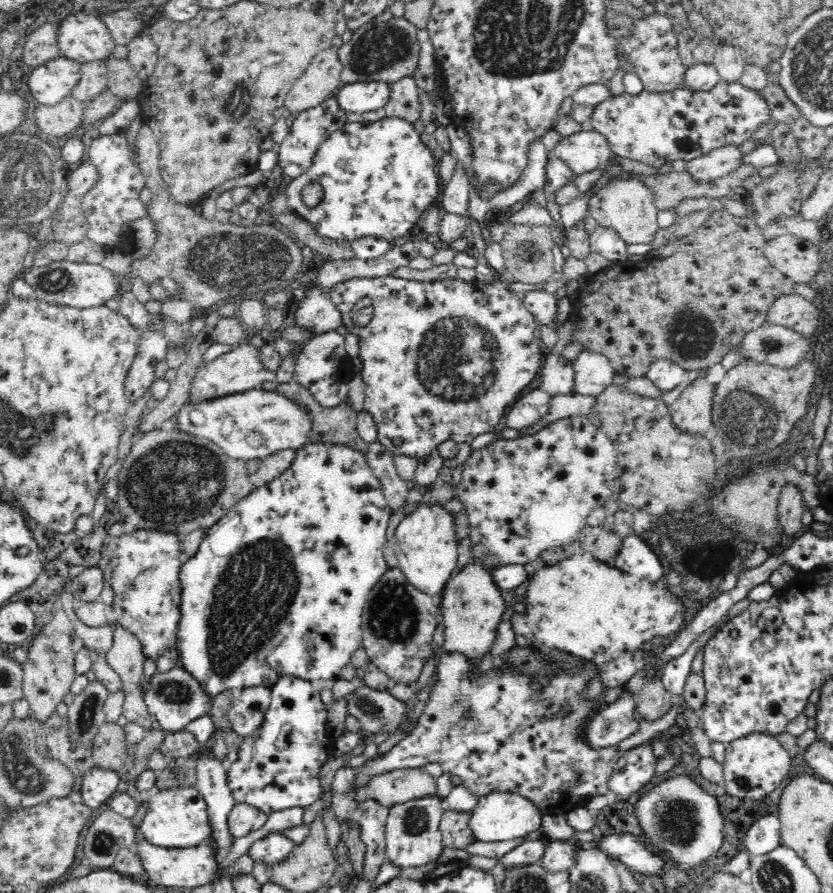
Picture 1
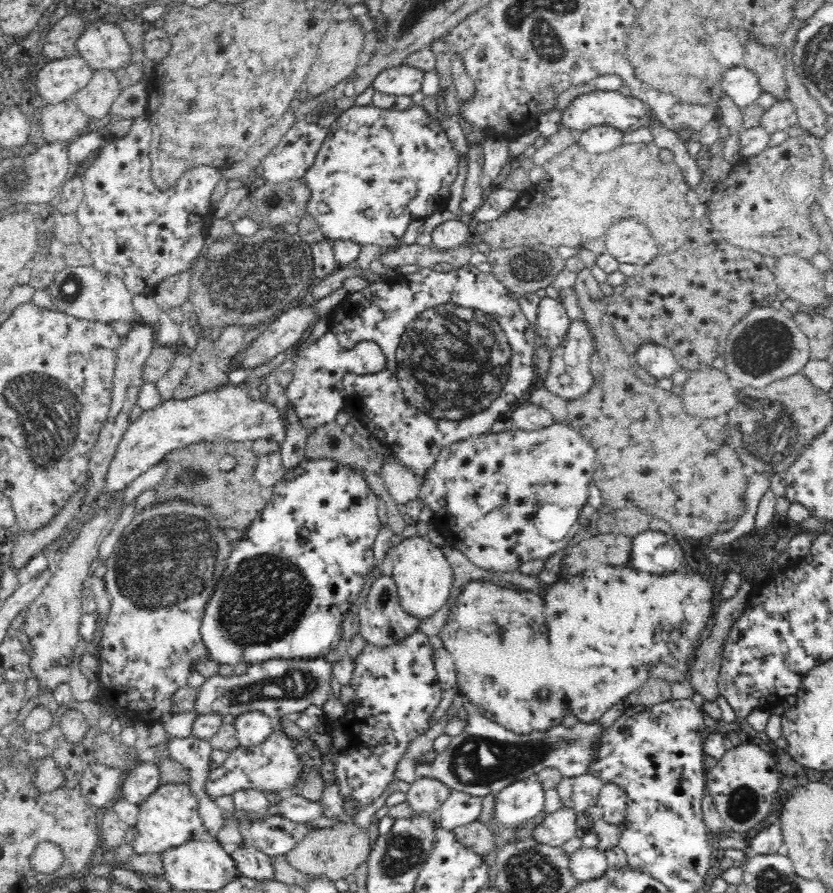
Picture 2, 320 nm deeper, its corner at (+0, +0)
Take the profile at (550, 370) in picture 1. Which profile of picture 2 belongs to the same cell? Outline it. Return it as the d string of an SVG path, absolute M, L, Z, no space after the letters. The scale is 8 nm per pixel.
M583 319L571 320L565 339L551 355L550 368L546 382L544 382L544 388L567 402L587 394L596 382L590 370L590 356L595 351L593 340L594 337L591 335L586 321Z

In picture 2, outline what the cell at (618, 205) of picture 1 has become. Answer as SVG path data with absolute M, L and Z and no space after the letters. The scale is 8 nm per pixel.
M634 217L616 222L604 236L607 252L622 264L641 268L660 254L648 227Z

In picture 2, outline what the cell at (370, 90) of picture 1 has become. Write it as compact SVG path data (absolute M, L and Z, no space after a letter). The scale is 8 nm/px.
M406 64L383 70L371 84L378 92L410 96L422 88L424 71Z

